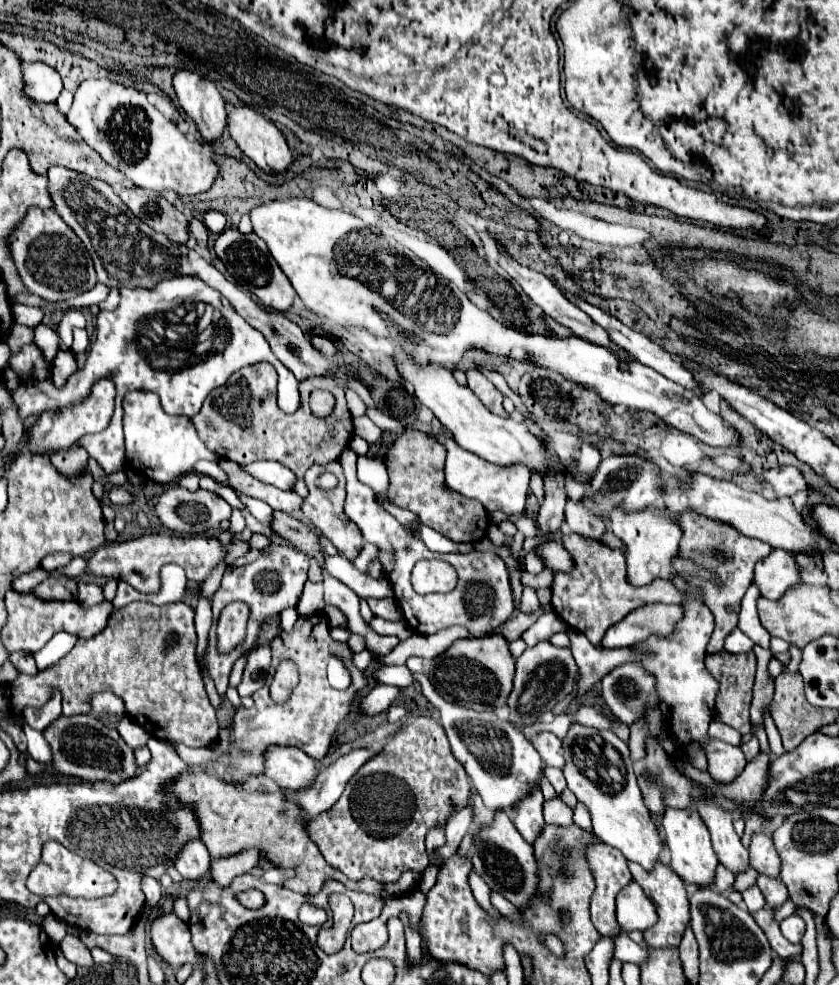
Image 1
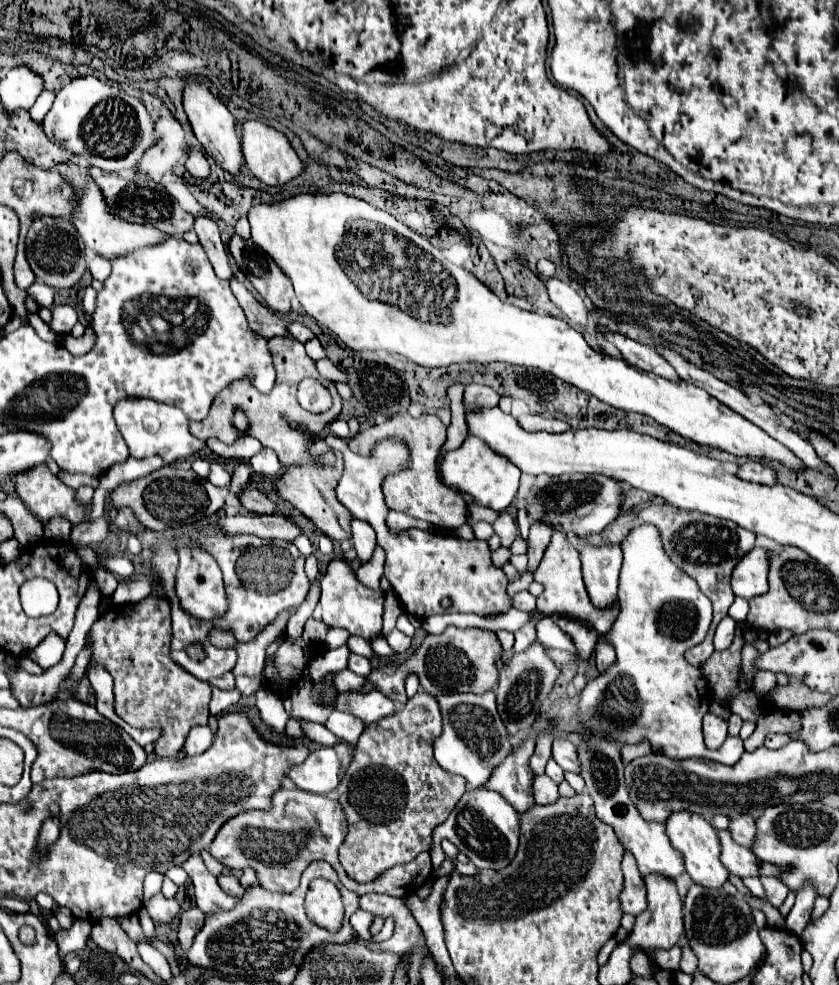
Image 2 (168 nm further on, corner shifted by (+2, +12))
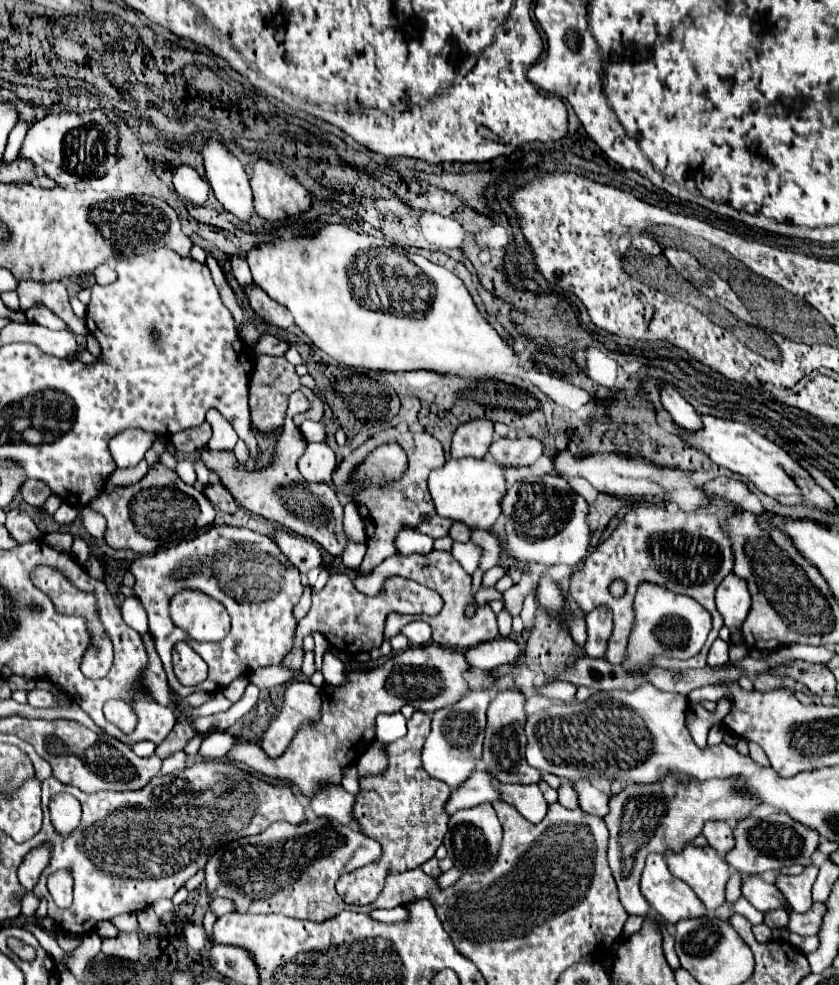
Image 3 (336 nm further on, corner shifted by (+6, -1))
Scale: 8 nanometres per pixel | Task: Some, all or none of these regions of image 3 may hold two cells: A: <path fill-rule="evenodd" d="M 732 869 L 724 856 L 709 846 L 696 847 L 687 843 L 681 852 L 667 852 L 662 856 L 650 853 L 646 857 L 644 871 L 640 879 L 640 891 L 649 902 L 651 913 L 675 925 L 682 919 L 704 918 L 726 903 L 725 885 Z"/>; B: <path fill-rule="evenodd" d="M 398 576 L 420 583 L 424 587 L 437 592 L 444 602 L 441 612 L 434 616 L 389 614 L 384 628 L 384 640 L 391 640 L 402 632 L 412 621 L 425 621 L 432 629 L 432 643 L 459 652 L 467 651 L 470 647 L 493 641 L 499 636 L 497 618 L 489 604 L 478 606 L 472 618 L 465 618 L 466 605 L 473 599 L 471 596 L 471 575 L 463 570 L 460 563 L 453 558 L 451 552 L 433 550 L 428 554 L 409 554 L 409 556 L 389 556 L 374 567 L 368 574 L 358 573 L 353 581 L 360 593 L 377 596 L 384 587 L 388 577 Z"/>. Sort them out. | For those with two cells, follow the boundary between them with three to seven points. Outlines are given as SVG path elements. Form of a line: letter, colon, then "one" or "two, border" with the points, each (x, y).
A: two, border (664, 856), (668, 870), (692, 890), (709, 914)
B: one

